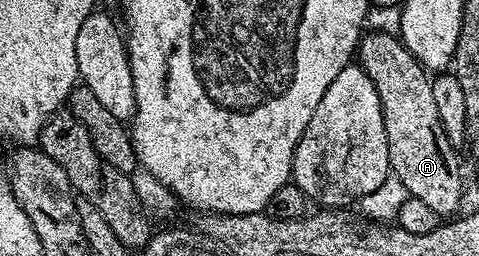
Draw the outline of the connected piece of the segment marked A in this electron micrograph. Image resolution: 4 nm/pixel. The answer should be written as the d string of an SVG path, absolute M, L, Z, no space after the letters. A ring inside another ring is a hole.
M367 31L361 37L356 56L368 78L372 78L380 98L384 130L388 134L391 173L404 182L409 195L432 206L439 218L453 217L462 204L462 168L458 165L460 152L452 146L436 110L427 69L392 33Z

